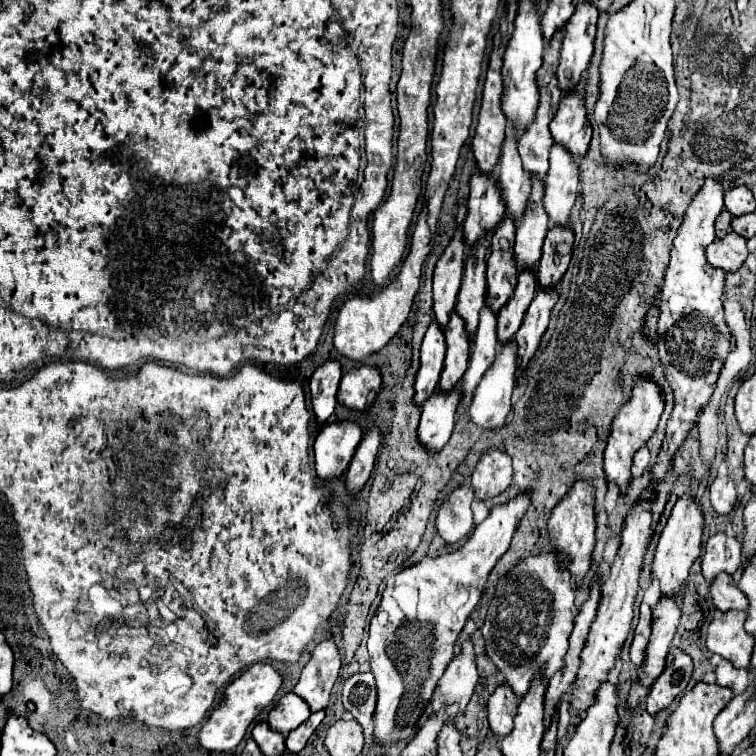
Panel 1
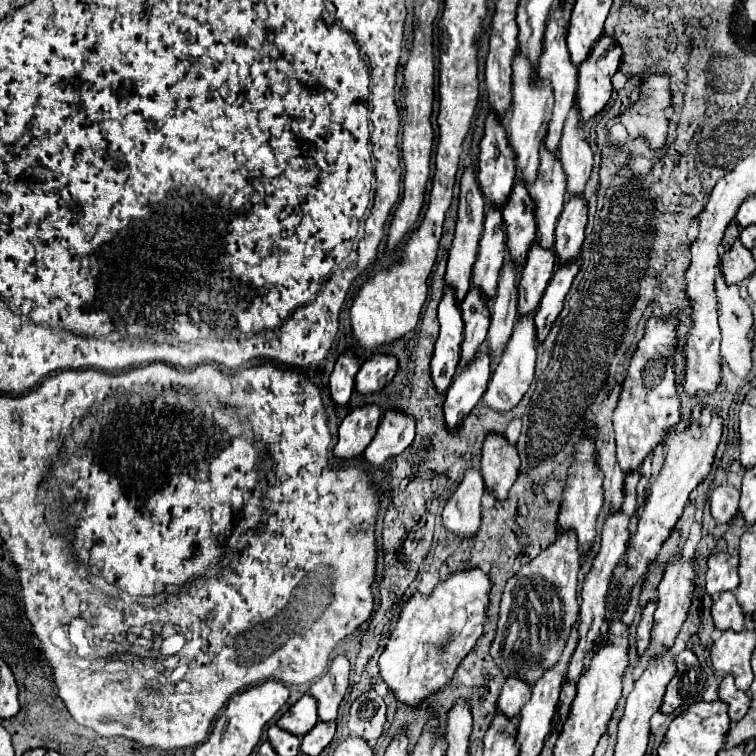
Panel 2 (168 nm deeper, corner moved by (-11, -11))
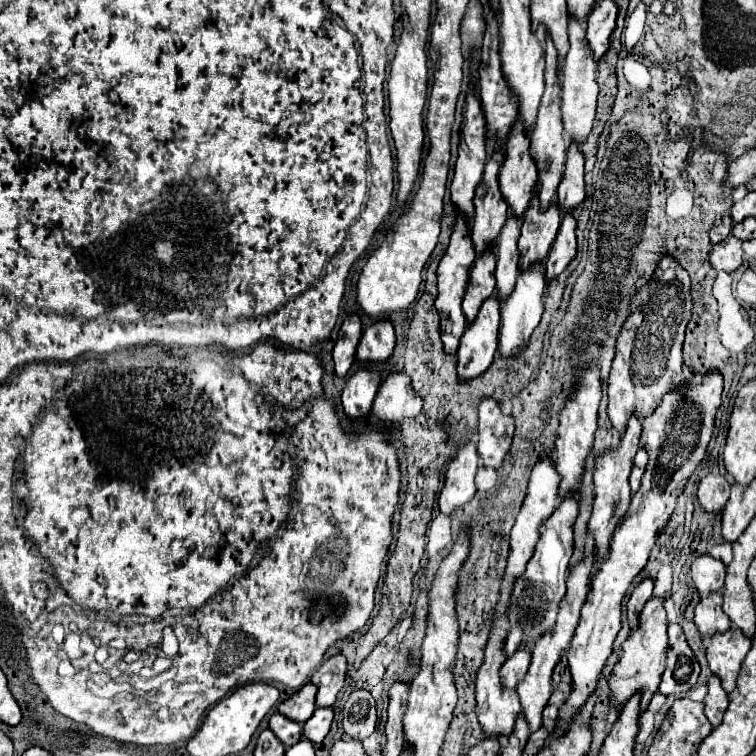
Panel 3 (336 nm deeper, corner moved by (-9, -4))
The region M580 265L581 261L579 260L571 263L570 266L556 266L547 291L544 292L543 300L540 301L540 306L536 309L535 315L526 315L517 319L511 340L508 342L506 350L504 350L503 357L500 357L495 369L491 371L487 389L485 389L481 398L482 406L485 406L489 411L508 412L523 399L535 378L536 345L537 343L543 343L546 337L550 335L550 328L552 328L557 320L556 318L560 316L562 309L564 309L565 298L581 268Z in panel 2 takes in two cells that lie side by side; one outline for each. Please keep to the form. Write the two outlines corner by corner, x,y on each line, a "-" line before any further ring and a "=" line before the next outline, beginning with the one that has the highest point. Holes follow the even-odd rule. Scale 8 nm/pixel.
579,260
571,263
570,266
555,267
547,291
544,292
543,300
540,301
540,306
533,315
537,343
543,343
546,337
550,335
550,328
564,309
565,298
581,268
580,265
581,261
=
526,315
517,319
511,340
504,350
504,355
500,357
495,369
491,371
487,389
481,398
482,406
485,406
489,411
505,413
512,410
523,399
535,378
536,345
536,327
533,323
533,315

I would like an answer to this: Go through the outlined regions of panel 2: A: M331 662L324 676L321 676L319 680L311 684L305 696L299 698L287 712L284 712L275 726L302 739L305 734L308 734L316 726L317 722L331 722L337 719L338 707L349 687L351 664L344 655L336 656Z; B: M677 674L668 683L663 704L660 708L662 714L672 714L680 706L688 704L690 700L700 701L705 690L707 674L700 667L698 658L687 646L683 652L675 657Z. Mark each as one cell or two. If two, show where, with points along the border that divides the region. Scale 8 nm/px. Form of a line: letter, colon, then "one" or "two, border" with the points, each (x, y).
A: two, border (307, 694), (316, 702), (319, 720)
B: one

